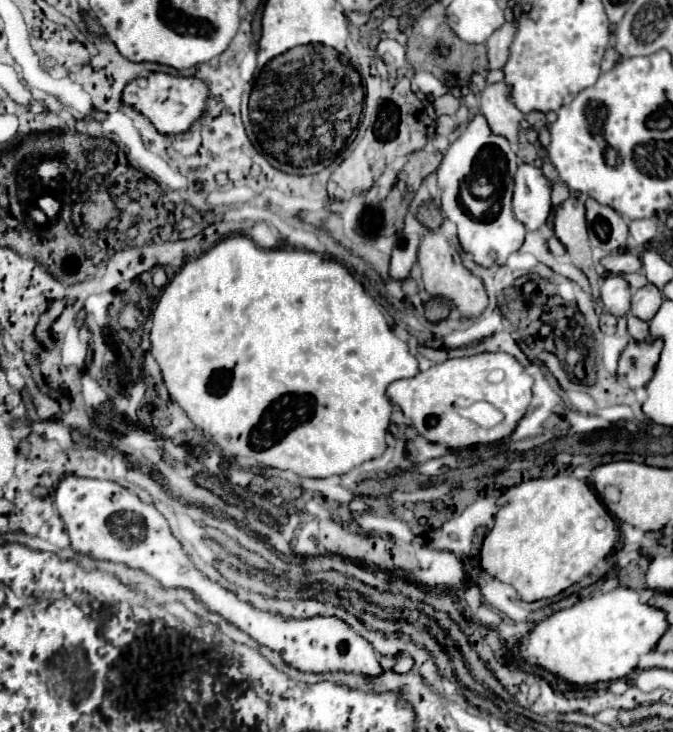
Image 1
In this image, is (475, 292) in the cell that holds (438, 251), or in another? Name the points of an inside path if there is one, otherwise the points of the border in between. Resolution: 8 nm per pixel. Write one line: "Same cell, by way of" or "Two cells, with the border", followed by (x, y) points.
Same cell, by way of (446, 278)

